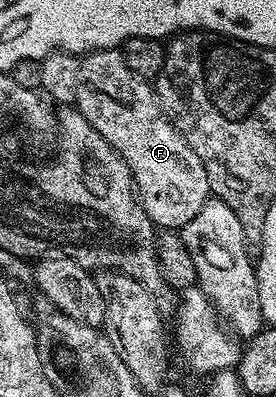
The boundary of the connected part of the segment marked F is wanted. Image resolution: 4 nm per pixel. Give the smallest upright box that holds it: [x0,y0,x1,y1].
[74,49,210,232]

